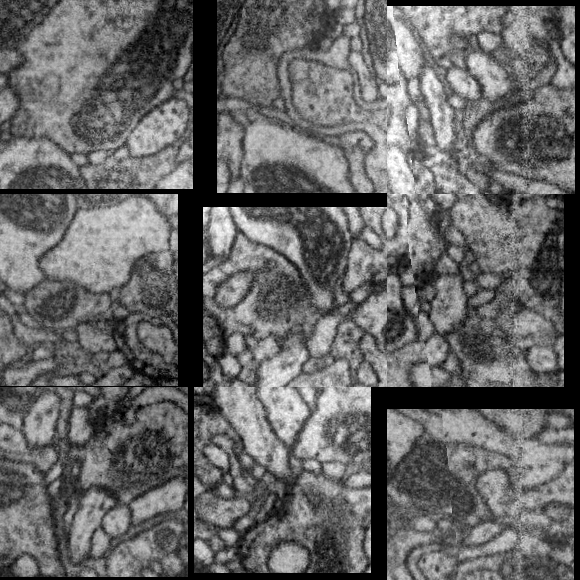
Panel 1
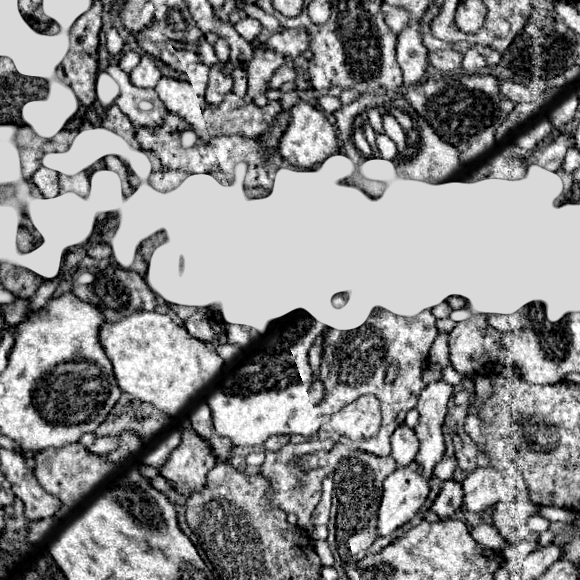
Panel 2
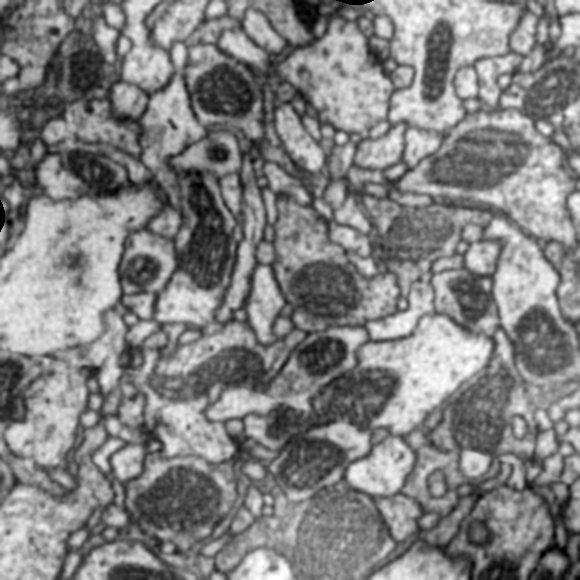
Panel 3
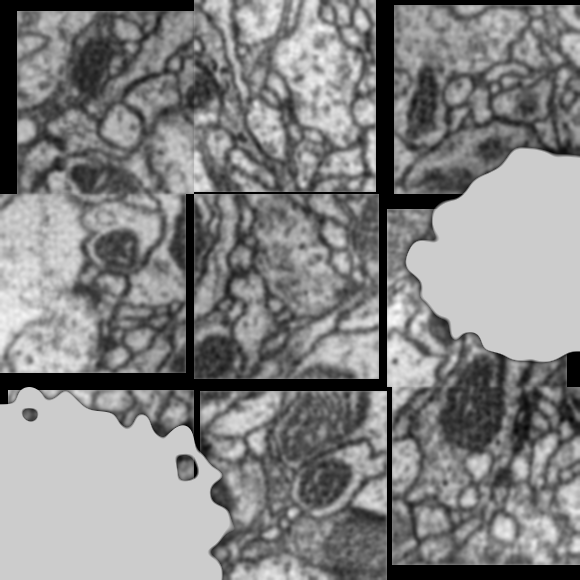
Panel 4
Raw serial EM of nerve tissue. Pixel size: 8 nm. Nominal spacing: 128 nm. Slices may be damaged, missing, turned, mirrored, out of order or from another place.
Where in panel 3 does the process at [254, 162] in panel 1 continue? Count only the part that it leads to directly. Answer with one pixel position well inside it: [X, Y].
[322, 356]

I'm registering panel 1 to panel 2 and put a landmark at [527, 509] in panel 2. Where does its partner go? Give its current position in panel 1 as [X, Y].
[538, 71]

